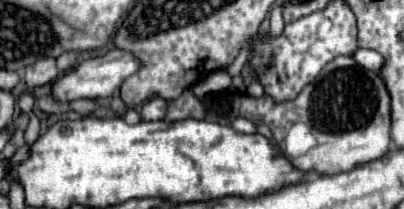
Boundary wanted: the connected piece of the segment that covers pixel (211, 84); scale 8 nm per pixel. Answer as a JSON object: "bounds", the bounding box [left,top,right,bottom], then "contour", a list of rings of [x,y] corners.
{"bounds":[191,69,231,99],"contour":[[[219,69],[219,71],[213,71],[209,73],[203,81],[199,81],[191,91],[205,99],[205,97],[211,97],[211,95],[219,95],[221,91],[229,89],[231,87],[231,75],[227,73],[227,69]]]}

